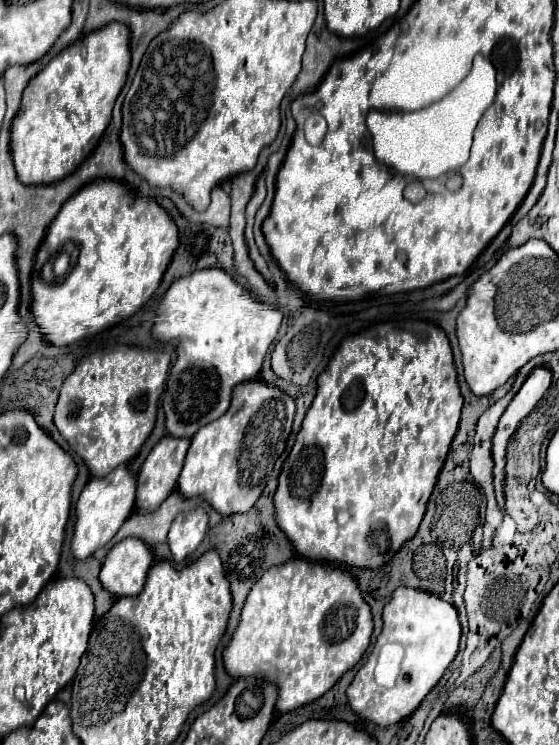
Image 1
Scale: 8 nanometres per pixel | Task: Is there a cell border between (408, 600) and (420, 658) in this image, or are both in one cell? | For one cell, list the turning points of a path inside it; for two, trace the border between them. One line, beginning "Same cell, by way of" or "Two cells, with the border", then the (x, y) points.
Same cell, by way of (419, 629)

